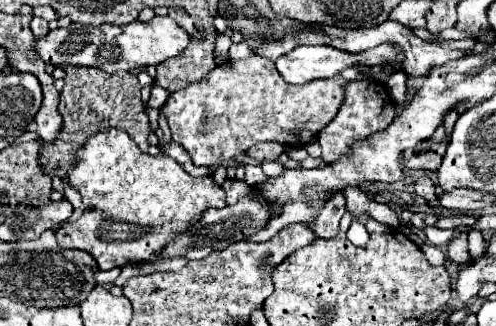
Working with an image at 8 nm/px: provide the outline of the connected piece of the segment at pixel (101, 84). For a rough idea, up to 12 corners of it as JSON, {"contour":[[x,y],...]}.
{"contour":[[63,66],[63,132],[39,164],[63,178],[107,128],[143,152],[149,116],[135,74]]}

